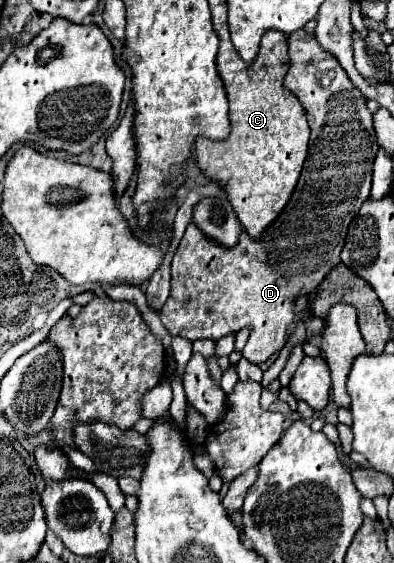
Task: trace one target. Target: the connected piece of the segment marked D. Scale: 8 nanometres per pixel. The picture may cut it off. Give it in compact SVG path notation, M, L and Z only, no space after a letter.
M304 29L288 35L288 53L290 69L284 77L284 89L298 97L312 129L310 149L304 163L306 167L302 169L294 195L276 223L272 223L272 227L262 235L264 239L254 241L246 235L246 231L242 231L238 247L232 249L218 247L216 243L206 239L194 223L190 223L172 259L172 289L160 313L162 325L172 337L180 335L190 341L218 341L220 337L250 325L252 333L242 355L256 365L268 361L284 347L286 327L292 321L296 299L308 291L314 291L318 283L328 275L328 271L340 263L340 251L346 239L346 231L352 219L358 215L358 209L370 195L372 165L378 153L378 143L372 127L372 111L368 111L364 95L352 85L336 57L320 47L314 33L306 33Z

